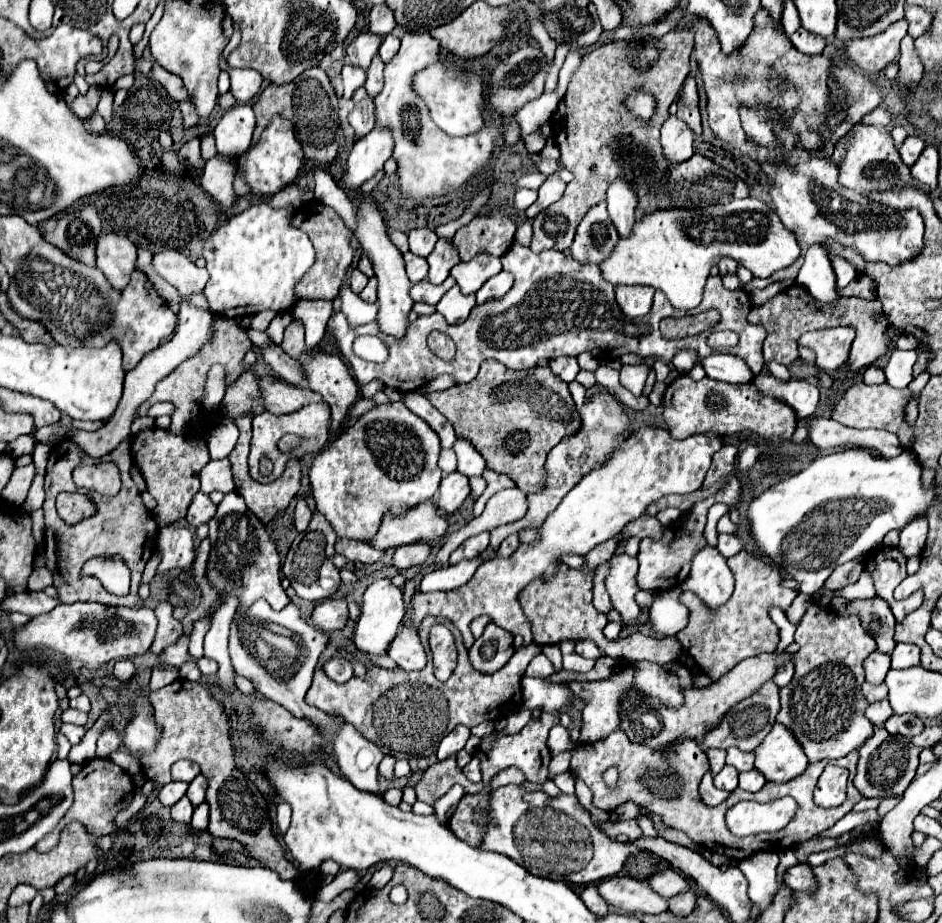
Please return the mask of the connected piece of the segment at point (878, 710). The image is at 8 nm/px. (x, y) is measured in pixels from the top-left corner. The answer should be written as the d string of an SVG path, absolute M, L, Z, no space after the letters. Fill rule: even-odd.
M887 699L877 701L877 703L871 703L871 705L867 707L867 711L865 711L865 717L867 717L873 725L877 725L877 727L881 727L891 715L893 715L893 709L891 709L891 705L889 705Z

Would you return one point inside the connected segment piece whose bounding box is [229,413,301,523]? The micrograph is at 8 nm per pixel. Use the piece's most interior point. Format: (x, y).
(265, 501)

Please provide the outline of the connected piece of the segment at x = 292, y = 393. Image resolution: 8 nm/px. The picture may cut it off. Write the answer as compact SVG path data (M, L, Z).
M261 377L259 391L261 391L261 399L265 403L265 409L275 415L293 413L315 399L313 391L289 385L275 377Z

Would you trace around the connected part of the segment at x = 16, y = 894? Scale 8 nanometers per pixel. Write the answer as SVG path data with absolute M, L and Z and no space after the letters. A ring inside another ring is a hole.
M17 885L9 897L9 905L19 907L23 903L29 903L35 895L37 895L37 889L33 889L31 885Z

